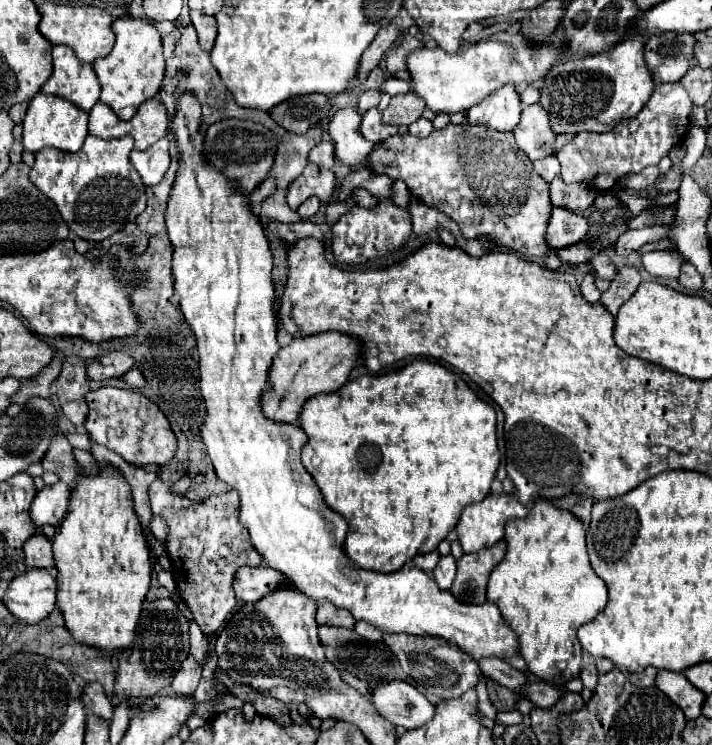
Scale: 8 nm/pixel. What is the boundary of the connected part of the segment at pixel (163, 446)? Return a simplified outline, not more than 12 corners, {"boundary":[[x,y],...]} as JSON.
{"boundary":[[86,393],[86,431],[132,465],[176,453],[168,419],[146,395]]}

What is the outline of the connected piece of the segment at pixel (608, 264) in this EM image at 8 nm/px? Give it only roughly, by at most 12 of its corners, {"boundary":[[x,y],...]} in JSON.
{"boundary":[[606,253],[592,257],[600,279],[614,281],[616,267]]}

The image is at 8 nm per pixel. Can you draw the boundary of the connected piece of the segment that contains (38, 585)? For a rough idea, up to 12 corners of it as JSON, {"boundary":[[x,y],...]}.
{"boundary":[[26,569],[2,603],[18,621],[40,623],[56,607],[56,579]]}

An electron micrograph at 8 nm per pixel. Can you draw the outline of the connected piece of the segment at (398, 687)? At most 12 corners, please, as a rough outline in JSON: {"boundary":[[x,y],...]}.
{"boundary":[[404,681],[378,685],[368,699],[384,719],[418,729],[434,705]]}

